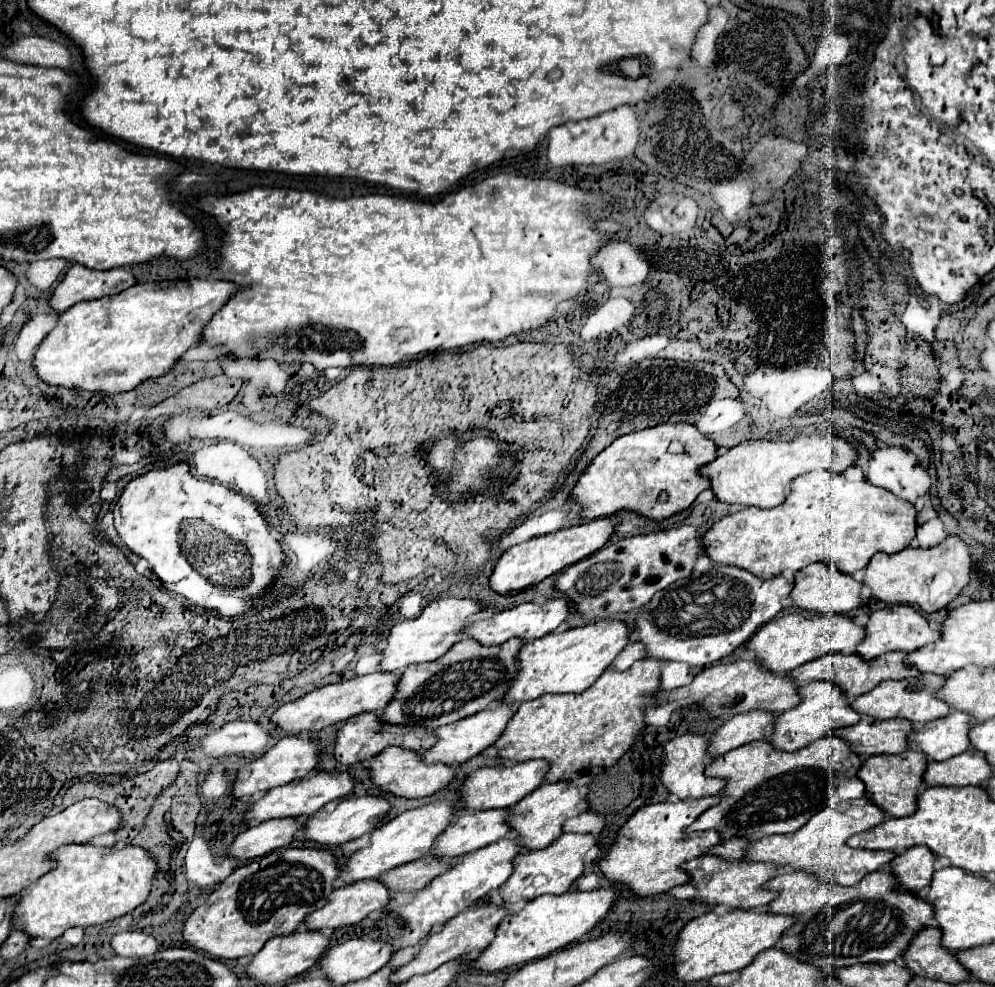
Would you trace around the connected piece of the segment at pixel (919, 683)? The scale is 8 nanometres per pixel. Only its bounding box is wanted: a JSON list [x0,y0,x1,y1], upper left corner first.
[852,672,954,724]

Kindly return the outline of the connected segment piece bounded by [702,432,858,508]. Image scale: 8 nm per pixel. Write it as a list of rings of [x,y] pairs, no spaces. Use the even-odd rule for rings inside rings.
[[[830,432],[812,434],[794,440],[744,440],[742,444],[730,448],[726,454],[718,456],[714,462],[702,468],[712,480],[712,490],[716,498],[726,504],[748,504],[758,508],[774,508],[786,500],[786,492],[792,480],[804,472],[818,468],[830,468],[834,472],[844,472],[858,460],[858,450],[846,438],[838,438]]]

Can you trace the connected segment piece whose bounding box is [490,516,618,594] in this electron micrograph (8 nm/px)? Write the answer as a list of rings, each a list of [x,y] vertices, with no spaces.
[[[610,516],[610,518],[596,518],[592,522],[584,522],[580,526],[572,526],[572,528],[564,528],[552,534],[544,534],[544,536],[536,536],[528,542],[516,544],[510,550],[506,550],[500,560],[494,566],[494,572],[490,576],[490,588],[494,592],[500,594],[508,594],[508,592],[518,592],[524,590],[528,586],[538,584],[540,580],[568,568],[570,564],[576,564],[584,558],[588,558],[590,554],[594,554],[596,550],[600,550],[616,532],[618,526],[618,516]]]

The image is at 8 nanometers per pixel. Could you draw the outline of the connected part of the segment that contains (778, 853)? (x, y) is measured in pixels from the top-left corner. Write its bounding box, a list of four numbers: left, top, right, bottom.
[746,795,896,886]

